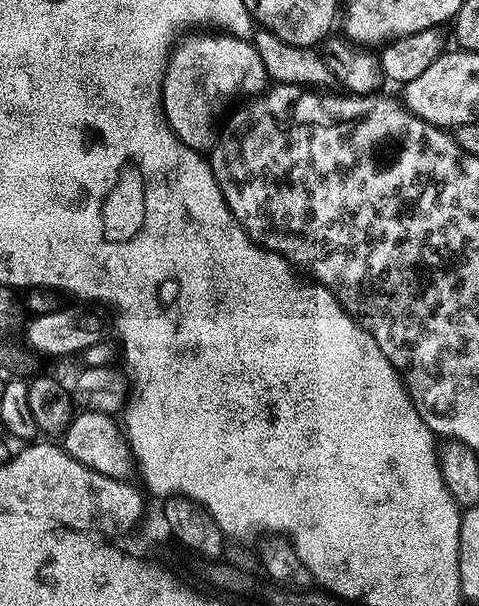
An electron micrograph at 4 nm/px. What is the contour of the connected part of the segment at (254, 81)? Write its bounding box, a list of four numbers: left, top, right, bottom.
[163,33,269,153]

